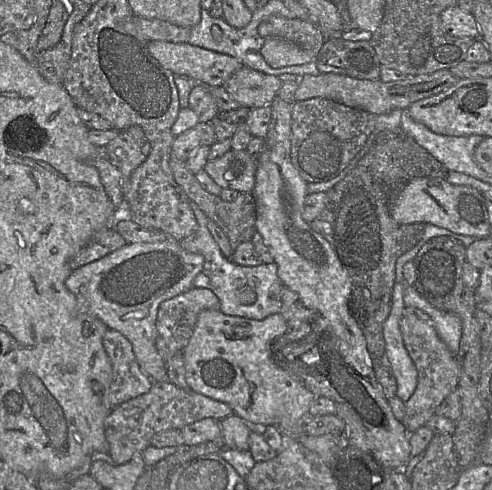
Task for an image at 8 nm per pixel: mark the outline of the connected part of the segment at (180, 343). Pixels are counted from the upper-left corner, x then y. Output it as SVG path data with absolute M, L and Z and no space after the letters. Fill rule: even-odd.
M193 287L173 298L163 301L158 308L156 317L156 348L162 359L166 362L177 353L182 353L188 344L198 314L203 310L220 310L220 301L214 292L207 288Z

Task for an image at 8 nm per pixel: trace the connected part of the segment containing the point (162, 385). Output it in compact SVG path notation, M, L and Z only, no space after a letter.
M153 382L150 390L138 397L125 401L112 409L104 420L104 431L109 445L108 454L114 464L128 462L135 453L150 445L152 437L162 431L181 429L203 418L222 420L233 414L223 402L211 399L192 390L183 389L171 382Z

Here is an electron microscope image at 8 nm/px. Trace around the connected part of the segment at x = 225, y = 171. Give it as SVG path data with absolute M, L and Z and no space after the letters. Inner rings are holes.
M229 150L221 157L208 161L203 168L207 174L223 189L251 193L255 185L257 158L252 157L245 150Z

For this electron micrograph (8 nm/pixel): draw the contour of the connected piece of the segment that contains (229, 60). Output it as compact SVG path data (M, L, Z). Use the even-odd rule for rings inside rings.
M149 41L148 51L163 68L174 75L187 77L194 83L206 86L222 87L237 70L244 66L230 55L191 45L188 42Z

